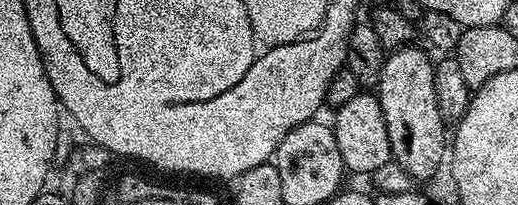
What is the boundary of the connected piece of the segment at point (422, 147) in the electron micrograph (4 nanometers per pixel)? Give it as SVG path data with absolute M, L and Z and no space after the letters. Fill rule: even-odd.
M412 44L410 46L402 46L400 50L392 50L387 54L385 64L381 68L381 80L377 87L377 97L381 104L381 112L385 112L385 128L389 128L389 144L391 145L391 156L394 165L399 165L405 173L411 178L431 178L439 170L439 165L444 165L445 155L449 150L449 130L448 127L443 125L441 120L441 112L437 112L437 88L433 88L433 72L435 71L435 62L432 55L426 49L418 50L418 45Z

